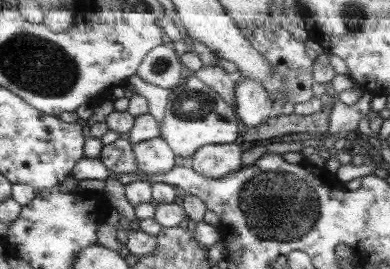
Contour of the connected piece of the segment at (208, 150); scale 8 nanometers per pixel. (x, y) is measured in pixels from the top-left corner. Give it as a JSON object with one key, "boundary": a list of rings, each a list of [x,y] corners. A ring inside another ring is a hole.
{"boundary":[[[236,144],[202,145],[187,163],[198,174],[206,178],[218,178],[236,172],[242,163],[239,160],[242,151]]]}

